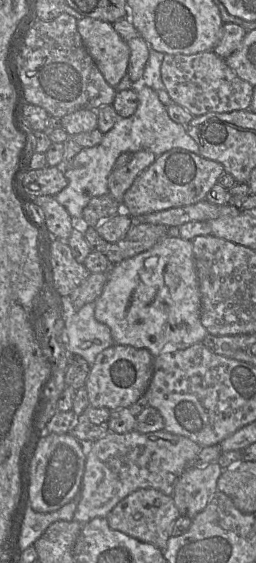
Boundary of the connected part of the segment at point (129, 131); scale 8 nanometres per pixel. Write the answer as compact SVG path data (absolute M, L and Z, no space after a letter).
M142 80L139 85L132 83L131 89L135 89L138 96L138 107L132 116L120 117L112 129L103 134L100 144L81 148L70 162L64 162L63 154L63 174L68 183L53 197L73 218L82 219L83 209L93 197L109 194L108 176L121 153L145 150L160 156L171 149L182 148L199 154L199 146L187 133L186 126L174 122L169 117L167 106L162 104L155 90L142 84Z

